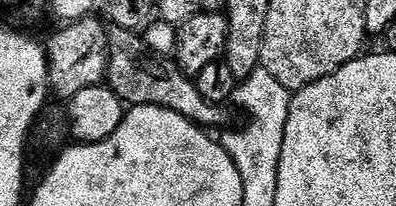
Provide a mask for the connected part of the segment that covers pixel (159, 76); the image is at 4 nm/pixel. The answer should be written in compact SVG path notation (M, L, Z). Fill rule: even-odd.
M112 26L107 33L107 78L111 90L127 105L164 107L194 123L196 127L223 129L231 115L222 103L210 103L201 97L194 78L180 69L174 58L162 59L136 32Z

